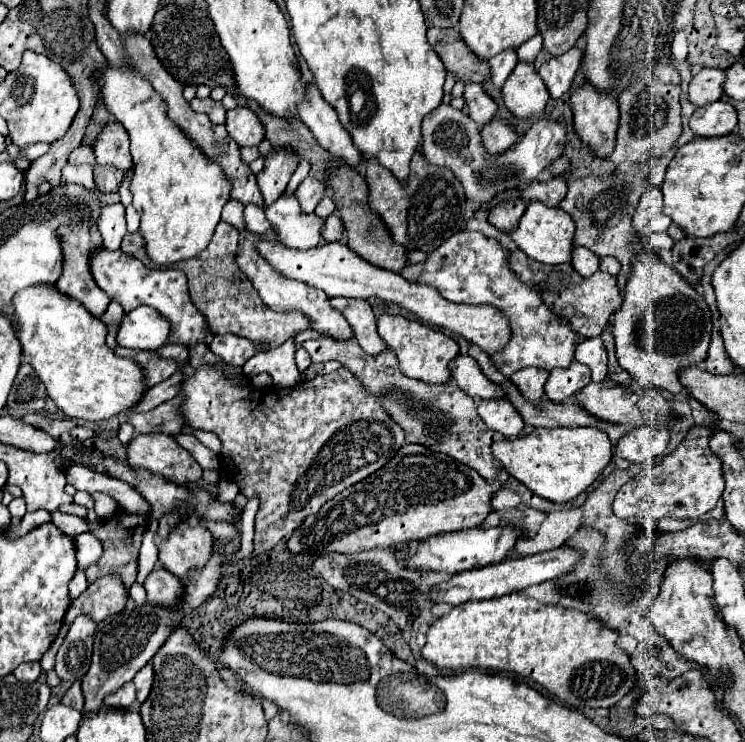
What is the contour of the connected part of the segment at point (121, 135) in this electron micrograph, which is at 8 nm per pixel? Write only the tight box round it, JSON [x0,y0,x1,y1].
[94,122,132,170]

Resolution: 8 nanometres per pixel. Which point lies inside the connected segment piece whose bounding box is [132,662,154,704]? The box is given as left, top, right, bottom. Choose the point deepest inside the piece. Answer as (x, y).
(143, 680)

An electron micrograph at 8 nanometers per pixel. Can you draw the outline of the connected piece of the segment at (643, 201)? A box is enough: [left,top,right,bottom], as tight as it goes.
[632,186,672,236]

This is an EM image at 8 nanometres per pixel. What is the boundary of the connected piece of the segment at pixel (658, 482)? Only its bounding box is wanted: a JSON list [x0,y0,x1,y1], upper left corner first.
[612,426,724,522]

